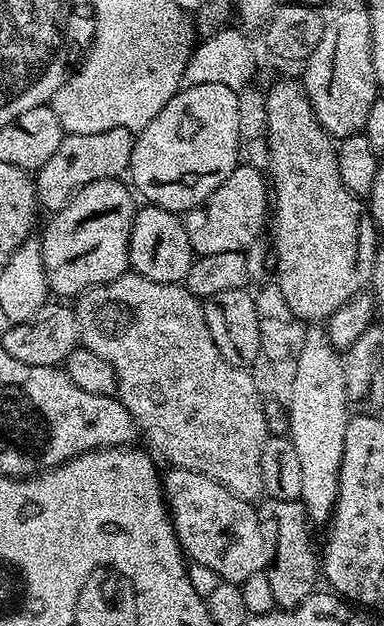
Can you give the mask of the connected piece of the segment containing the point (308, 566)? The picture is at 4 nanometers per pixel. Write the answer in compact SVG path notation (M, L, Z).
M264 499L259 502L256 514L258 523L262 527L262 539L266 543L266 551L270 554L268 568L266 570L270 579L270 588L274 595L274 603L281 610L297 609L301 603L317 592L316 577L318 581L318 549L312 546L312 533L310 522L303 501L283 501L282 499Z

